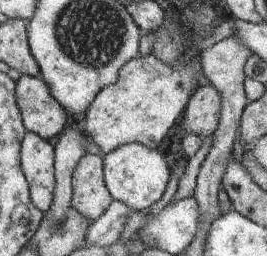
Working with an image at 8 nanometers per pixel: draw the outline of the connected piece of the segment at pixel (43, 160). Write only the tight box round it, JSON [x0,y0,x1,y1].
[22,132,54,213]

